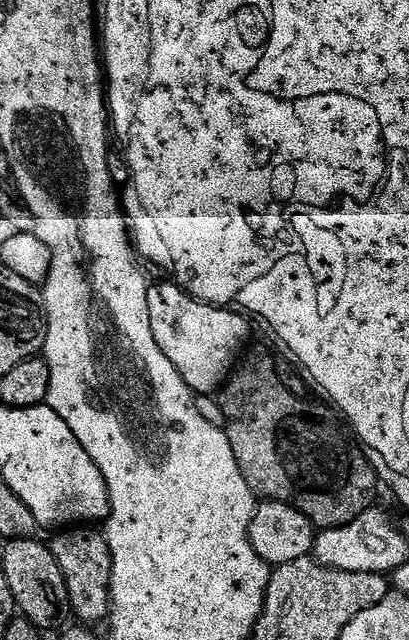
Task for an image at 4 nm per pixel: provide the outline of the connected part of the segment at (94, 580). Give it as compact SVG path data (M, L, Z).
M63 528L58 531L49 545L53 560L65 576L65 588L69 592L71 614L79 617L83 624L95 624L108 617L111 593L111 549L106 533L99 534L95 528Z

